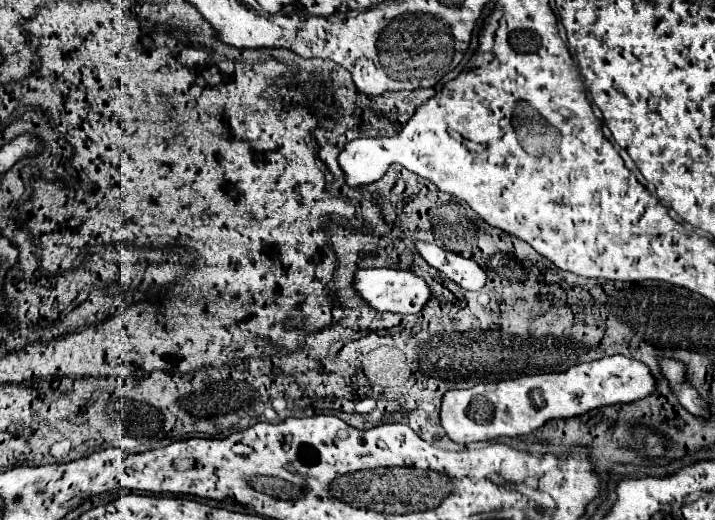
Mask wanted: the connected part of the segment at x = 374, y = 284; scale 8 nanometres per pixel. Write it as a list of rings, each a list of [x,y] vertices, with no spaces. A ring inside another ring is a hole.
[[[360,269],[354,275],[352,287],[372,309],[386,311],[386,313],[400,313],[400,315],[420,313],[422,307],[432,297],[432,291],[422,277],[400,269]]]

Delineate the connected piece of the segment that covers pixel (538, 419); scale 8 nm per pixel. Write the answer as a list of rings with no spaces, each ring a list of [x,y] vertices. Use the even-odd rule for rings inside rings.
[[[614,355],[598,361],[574,365],[564,373],[524,375],[500,383],[480,383],[472,389],[448,391],[442,399],[440,423],[446,435],[456,443],[490,441],[498,437],[528,435],[552,419],[570,419],[592,409],[632,403],[654,391],[650,369],[634,359]]]

